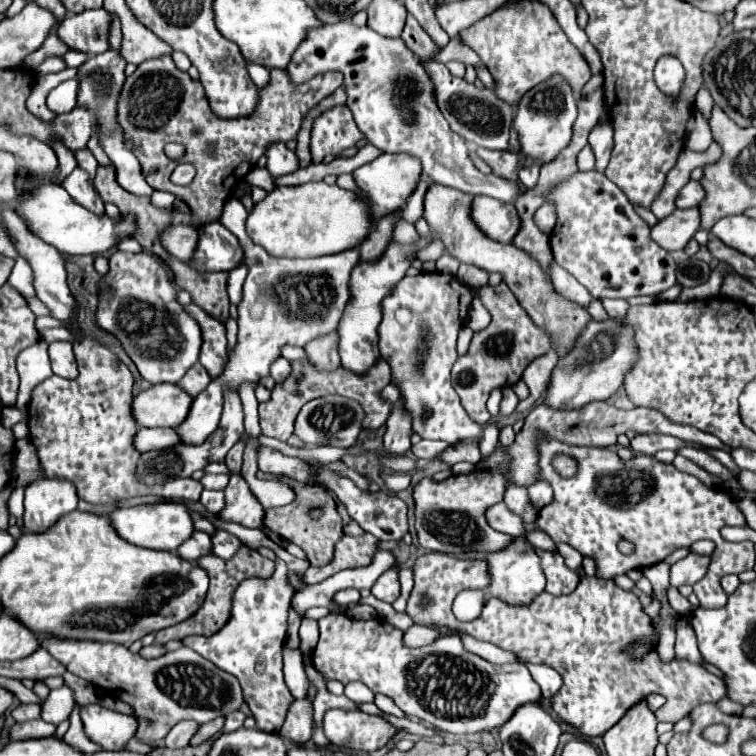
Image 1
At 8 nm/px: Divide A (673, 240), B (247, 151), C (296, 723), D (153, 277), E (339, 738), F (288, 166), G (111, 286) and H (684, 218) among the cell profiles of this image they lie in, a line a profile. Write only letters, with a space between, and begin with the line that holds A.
A H
B
C
D G
E
F

